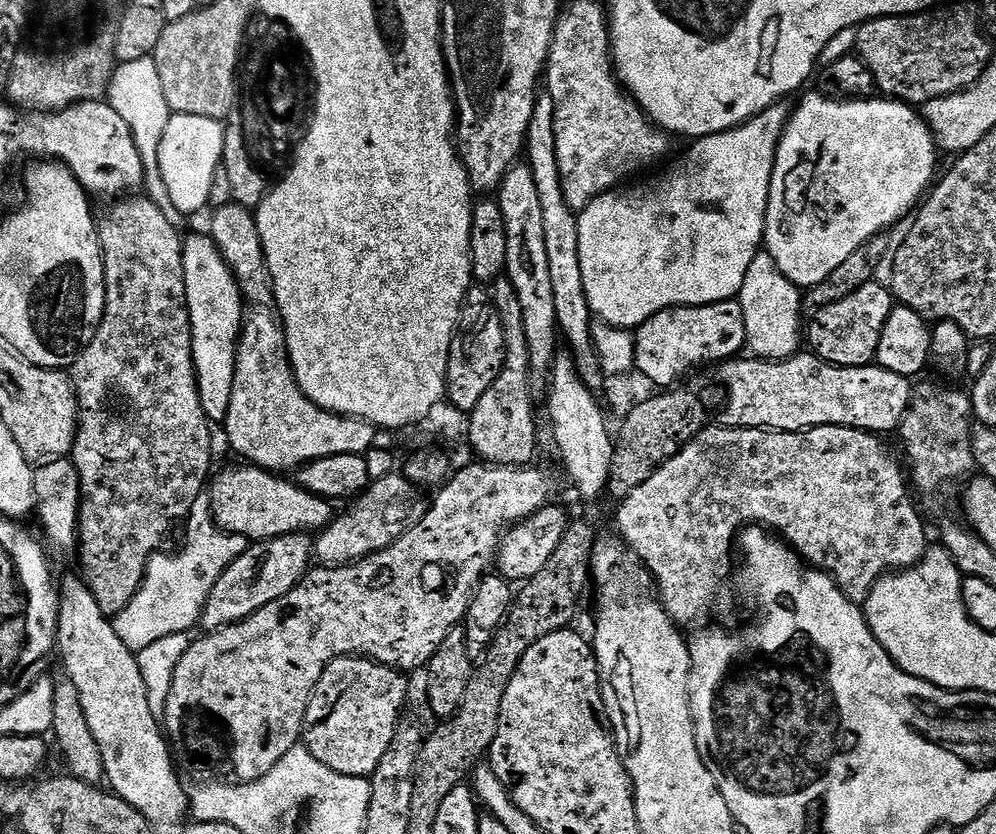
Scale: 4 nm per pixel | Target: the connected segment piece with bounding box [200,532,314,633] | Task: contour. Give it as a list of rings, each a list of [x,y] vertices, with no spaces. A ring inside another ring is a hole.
[[[303,532],[249,543],[247,550],[220,575],[218,582],[214,582],[206,606],[200,611],[203,631],[217,632],[227,624],[237,624],[262,610],[262,606],[270,606],[270,602],[282,598],[282,594],[290,594],[290,590],[294,590],[294,586],[310,571],[313,560],[313,537]]]

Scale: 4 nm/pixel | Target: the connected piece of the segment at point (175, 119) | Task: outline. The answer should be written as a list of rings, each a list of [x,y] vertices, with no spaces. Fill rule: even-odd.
[[[198,114],[169,115],[166,134],[162,136],[162,146],[158,150],[158,166],[162,170],[162,179],[166,182],[166,190],[170,190],[170,202],[178,206],[185,214],[200,212],[209,207],[210,185],[214,183],[214,174],[222,167],[224,159],[225,125],[214,118],[198,118]]]

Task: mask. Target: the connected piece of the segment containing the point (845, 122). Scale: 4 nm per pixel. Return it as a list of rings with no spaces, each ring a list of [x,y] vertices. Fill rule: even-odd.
[[[813,90],[805,98],[804,105],[800,108],[800,113],[797,116],[795,113],[789,119],[788,127],[784,130],[784,137],[780,140],[780,145],[776,151],[763,242],[763,247],[770,254],[770,258],[774,258],[776,269],[791,284],[796,285],[801,290],[812,288],[818,282],[830,278],[830,274],[834,274],[834,270],[838,270],[838,266],[842,266],[842,262],[846,262],[846,258],[850,258],[850,254],[854,254],[854,250],[858,250],[858,246],[865,244],[872,236],[881,235],[885,230],[892,228],[893,225],[907,217],[921,203],[922,197],[929,191],[930,185],[937,175],[936,156],[938,157],[936,140],[932,136],[930,129],[928,129],[928,123],[925,122],[923,115],[915,107],[891,98],[845,100],[826,96],[819,91]]]

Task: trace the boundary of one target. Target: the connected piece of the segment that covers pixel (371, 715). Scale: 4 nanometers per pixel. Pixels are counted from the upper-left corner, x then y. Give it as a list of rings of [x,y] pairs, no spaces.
[[[343,656],[330,662],[318,678],[306,710],[303,747],[338,774],[371,777],[402,723],[400,711],[408,700],[408,680],[405,673],[362,656]]]

